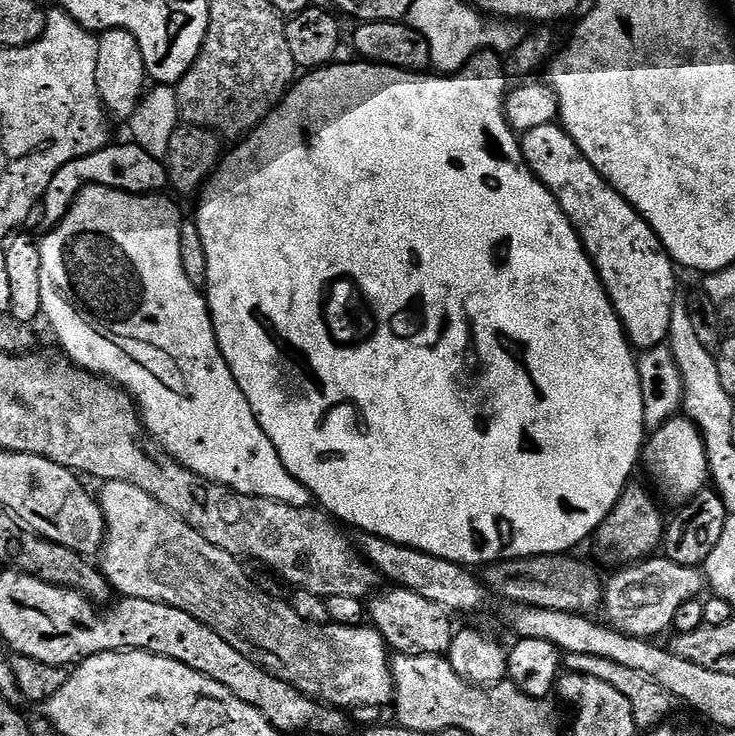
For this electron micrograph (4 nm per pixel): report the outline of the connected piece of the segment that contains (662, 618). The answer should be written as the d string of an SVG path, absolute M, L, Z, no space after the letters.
M667 558L656 559L633 563L617 571L612 581L607 581L602 612L608 615L606 620L611 627L631 636L656 638L659 632L673 627L674 616L686 602L697 599L701 595L699 592L705 591L705 575L700 568L682 566Z

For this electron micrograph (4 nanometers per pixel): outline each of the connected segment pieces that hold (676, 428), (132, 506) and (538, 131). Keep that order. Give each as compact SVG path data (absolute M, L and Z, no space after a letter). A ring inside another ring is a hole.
M686 416L671 418L651 433L645 443L642 460L665 494L677 504L691 500L707 487L710 480L708 447L700 429Z
M109 480L101 488L104 489L98 492L98 499L106 518L108 535L104 537L98 567L121 597L162 602L166 606L186 610L186 614L194 614L198 622L222 634L222 638L226 638L226 642L230 642L230 646L234 646L238 654L246 654L250 662L282 678L282 682L302 690L302 694L306 694L311 700L320 701L321 704L355 710L362 706L383 709L384 704L393 703L396 677L392 675L390 649L382 633L371 626L351 628L345 624L311 624L298 618L291 603L263 592L248 576L245 565L237 557L206 542L206 538L198 534L198 530L166 510L166 506L150 498L150 494L138 490L138 486L130 486L130 482Z
M559 123L537 126L535 130L523 133L519 142L528 169L556 195L560 209L574 226L580 241L584 243L584 249L588 251L588 257L596 267L600 281L608 292L608 298L612 301L621 324L624 325L629 344L636 350L663 345L668 339L672 311L678 303L678 268L665 250L664 243L656 237L651 226L636 213L636 208L630 206L630 202L626 202L626 198L622 198L622 194L618 194L618 190L614 190L614 186L610 186L610 182L606 182L606 178L602 178L598 170L594 170L590 158L586 158L586 154L578 150L578 142L574 142L574 138L570 138L568 131Z

